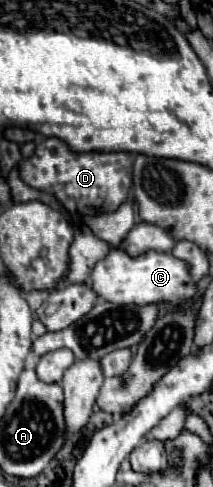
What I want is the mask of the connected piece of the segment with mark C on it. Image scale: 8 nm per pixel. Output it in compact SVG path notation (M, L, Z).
M112 250L104 260L100 260L92 272L92 290L98 298L114 304L160 304L160 302L186 302L196 294L196 284L188 274L188 264L174 258L172 254L158 254L148 250L144 256L130 258L122 250Z

